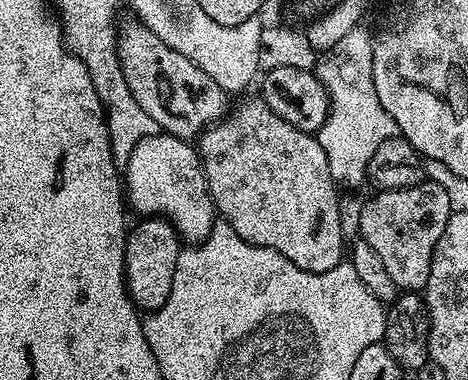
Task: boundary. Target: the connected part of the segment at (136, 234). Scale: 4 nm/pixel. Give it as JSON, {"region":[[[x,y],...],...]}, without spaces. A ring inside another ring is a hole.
{"region":[[[142,217],[126,233],[126,294],[135,307],[149,313],[160,309],[172,293],[172,277],[180,250],[180,236],[167,219]]]}

